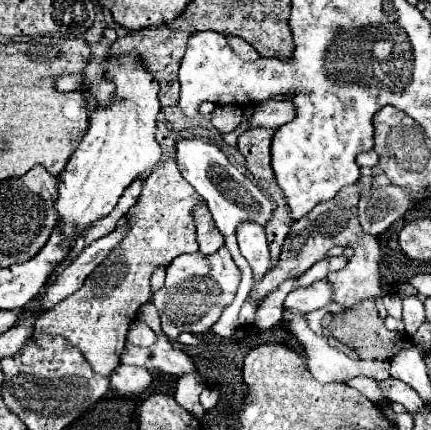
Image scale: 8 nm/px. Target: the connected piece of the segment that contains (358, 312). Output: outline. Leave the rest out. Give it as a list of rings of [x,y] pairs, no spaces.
[[[366,299],[364,303],[344,311],[344,313],[338,313],[332,317],[332,323],[330,323],[330,335],[348,345],[350,349],[354,349],[358,353],[360,359],[382,359],[382,361],[392,361],[394,355],[406,347],[410,343],[410,339],[402,333],[394,333],[394,331],[388,331],[384,327],[384,321],[378,317],[378,311],[376,311],[376,303],[372,303],[370,299]]]

